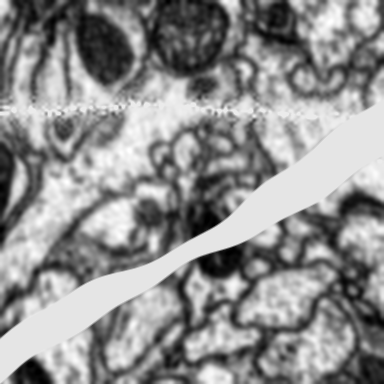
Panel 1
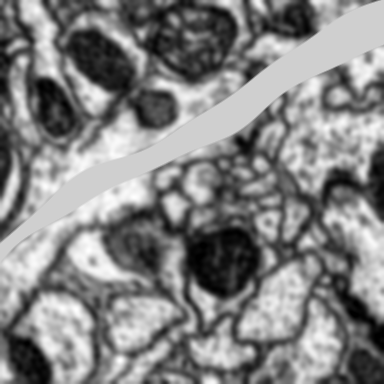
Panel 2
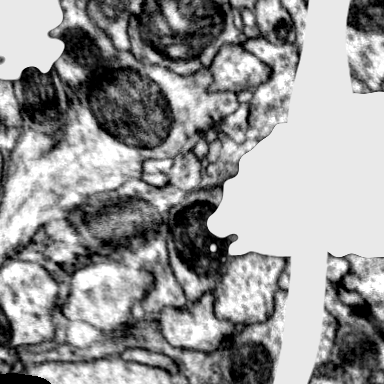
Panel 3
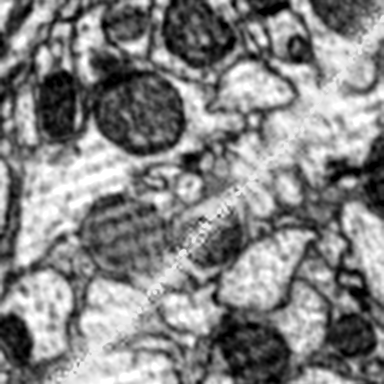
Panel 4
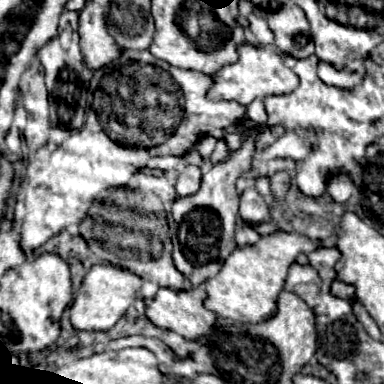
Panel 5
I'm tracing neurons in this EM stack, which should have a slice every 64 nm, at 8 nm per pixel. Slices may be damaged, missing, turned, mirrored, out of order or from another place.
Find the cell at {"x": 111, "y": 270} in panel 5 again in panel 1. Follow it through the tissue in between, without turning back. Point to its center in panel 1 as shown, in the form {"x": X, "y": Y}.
{"x": 136, "y": 329}

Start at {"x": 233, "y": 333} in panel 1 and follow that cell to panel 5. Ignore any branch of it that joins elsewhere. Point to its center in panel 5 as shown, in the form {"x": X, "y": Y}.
{"x": 184, "y": 314}

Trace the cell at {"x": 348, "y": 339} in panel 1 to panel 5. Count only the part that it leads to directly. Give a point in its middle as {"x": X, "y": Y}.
{"x": 254, "y": 362}

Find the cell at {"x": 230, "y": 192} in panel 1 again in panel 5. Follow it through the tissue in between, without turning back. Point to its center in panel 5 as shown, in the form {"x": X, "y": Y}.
{"x": 253, "y": 209}

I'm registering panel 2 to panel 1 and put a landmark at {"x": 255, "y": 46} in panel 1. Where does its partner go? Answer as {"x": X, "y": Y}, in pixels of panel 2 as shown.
{"x": 266, "y": 48}

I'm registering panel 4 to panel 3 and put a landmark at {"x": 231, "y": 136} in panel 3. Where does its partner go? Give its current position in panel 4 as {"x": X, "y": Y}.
{"x": 240, "y": 158}

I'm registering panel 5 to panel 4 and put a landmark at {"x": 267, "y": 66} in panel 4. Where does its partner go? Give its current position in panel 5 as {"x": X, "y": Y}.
{"x": 272, "y": 62}

